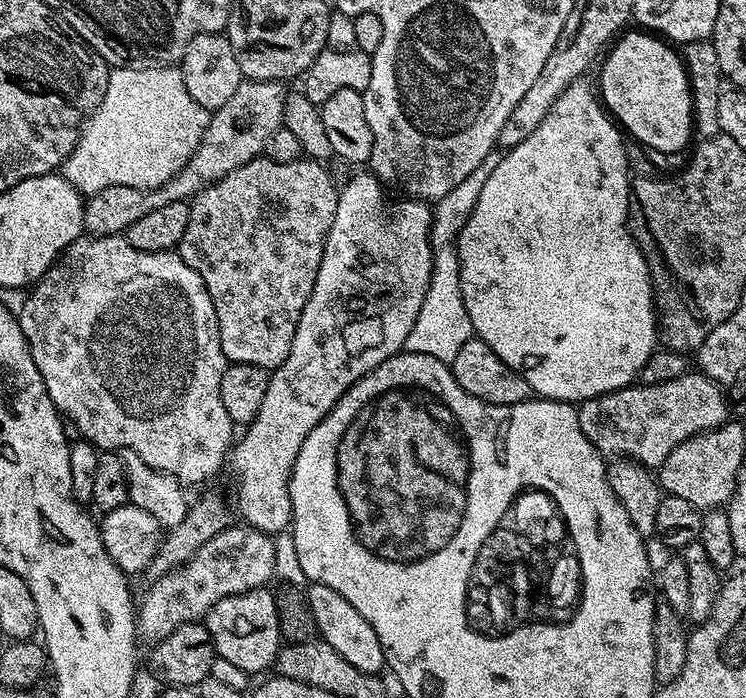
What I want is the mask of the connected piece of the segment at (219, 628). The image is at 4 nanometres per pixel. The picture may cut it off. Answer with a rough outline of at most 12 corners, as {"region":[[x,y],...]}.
{"region":[[267,587],[222,598],[202,621],[216,655],[249,674],[282,647]]}

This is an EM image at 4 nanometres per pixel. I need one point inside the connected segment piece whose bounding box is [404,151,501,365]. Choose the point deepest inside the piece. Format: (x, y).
(442, 327)

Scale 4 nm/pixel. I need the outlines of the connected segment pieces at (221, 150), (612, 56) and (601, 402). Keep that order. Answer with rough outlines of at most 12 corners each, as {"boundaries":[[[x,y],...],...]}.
{"boundaries":[[[244,80],[209,115],[194,154],[157,188],[111,184],[84,232],[127,233],[263,153],[285,85]],[[621,35],[598,95],[645,149],[684,152],[692,91],[677,49]],[[692,370],[585,400],[601,456],[656,470],[725,423],[721,385]]]}

